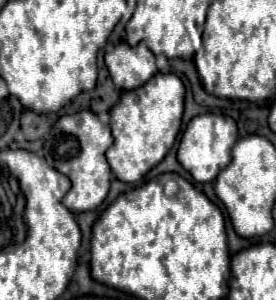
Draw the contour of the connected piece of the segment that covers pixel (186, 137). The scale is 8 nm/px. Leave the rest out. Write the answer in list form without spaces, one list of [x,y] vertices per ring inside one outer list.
[[[216,113],[198,115],[188,123],[186,131],[182,133],[178,145],[178,161],[192,175],[194,181],[210,183],[230,163],[230,149],[236,141],[238,141],[238,127],[232,117],[216,115]]]

